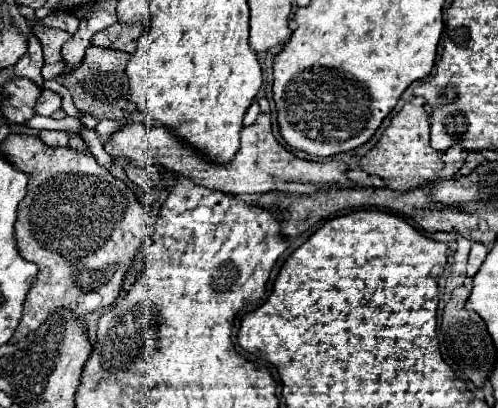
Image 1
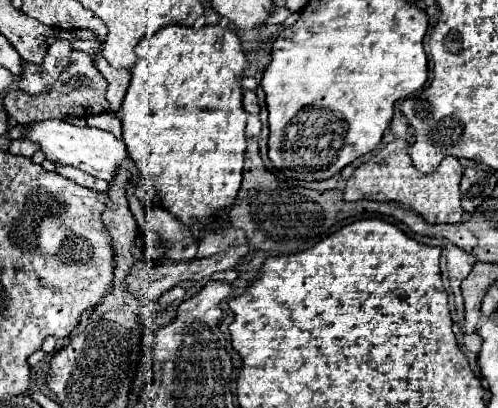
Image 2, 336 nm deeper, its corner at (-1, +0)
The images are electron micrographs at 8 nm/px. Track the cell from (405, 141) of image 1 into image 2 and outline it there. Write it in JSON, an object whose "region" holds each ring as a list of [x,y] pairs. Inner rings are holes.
{"region":[[[393,140],[379,154],[375,154],[373,162],[363,164],[353,172],[347,180],[347,188],[343,192],[343,200],[375,200],[375,202],[401,202],[405,208],[417,212],[429,224],[457,224],[465,222],[467,214],[461,208],[461,192],[459,182],[463,176],[463,168],[457,158],[445,158],[441,166],[431,174],[421,174],[409,158],[409,142]]]}

